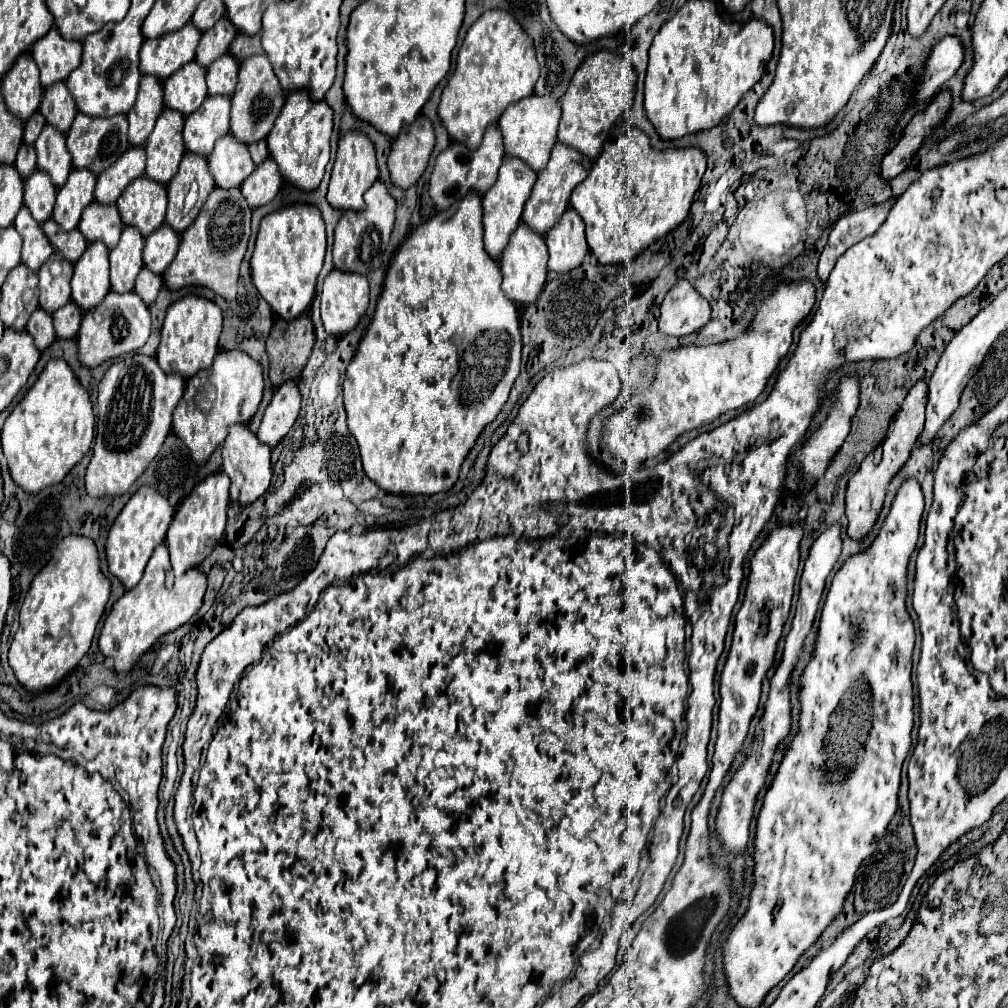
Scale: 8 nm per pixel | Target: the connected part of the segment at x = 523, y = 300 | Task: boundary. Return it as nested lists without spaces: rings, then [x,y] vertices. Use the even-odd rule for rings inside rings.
[[[521,222],[517,230],[511,234],[499,264],[503,272],[501,288],[505,296],[519,304],[533,304],[533,300],[537,300],[537,296],[541,294],[541,288],[545,286],[545,278],[547,278],[547,246],[543,236],[533,232],[533,228],[529,228],[525,222]]]

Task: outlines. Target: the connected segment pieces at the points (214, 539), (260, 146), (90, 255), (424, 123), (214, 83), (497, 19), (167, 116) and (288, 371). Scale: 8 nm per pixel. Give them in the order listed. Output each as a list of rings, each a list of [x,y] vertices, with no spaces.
[[[223,472],[207,476],[179,504],[165,538],[165,544],[171,554],[171,570],[175,576],[185,574],[193,566],[199,566],[213,552],[225,530],[227,508],[229,508],[229,478]]]
[[[257,140],[253,144],[249,144],[249,152],[251,152],[251,158],[255,164],[261,164],[267,156],[269,156],[269,150],[267,150],[267,142],[265,140]]]
[[[91,242],[85,254],[77,260],[73,280],[71,280],[71,298],[83,308],[95,308],[101,304],[103,296],[111,290],[109,284],[109,248],[101,242]]]
[[[419,114],[417,120],[409,128],[405,128],[405,132],[401,132],[393,142],[387,160],[391,182],[399,188],[413,186],[425,172],[425,166],[433,152],[433,144],[433,124],[427,116]]]
[[[225,54],[217,58],[209,68],[207,68],[207,88],[211,96],[217,94],[233,94],[237,86],[237,72],[239,72],[239,62],[233,54]]]
[[[487,10],[467,30],[455,72],[441,94],[439,118],[453,140],[475,150],[483,140],[487,124],[497,122],[509,104],[533,94],[537,78],[539,64],[531,36],[509,12]]]
[[[165,108],[147,138],[147,168],[145,174],[161,184],[167,184],[179,170],[179,162],[185,154],[185,144],[181,136],[183,114]]]
[[[307,314],[285,322],[277,320],[273,324],[273,332],[267,340],[269,354],[269,380],[275,388],[279,388],[287,380],[297,380],[301,370],[305,368],[311,350],[315,344],[313,322]]]

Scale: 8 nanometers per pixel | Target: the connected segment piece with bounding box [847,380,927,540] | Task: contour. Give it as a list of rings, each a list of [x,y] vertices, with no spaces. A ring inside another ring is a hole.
[[[919,380],[909,390],[909,394],[905,398],[901,410],[893,416],[893,420],[889,424],[885,440],[879,444],[881,458],[873,460],[873,454],[869,454],[861,462],[861,466],[853,474],[853,478],[849,480],[849,484],[847,484],[847,520],[849,520],[847,534],[853,540],[861,540],[871,530],[871,526],[875,524],[875,518],[879,516],[879,512],[883,508],[885,490],[887,490],[891,478],[905,464],[905,460],[909,458],[909,454],[911,454],[911,450],[915,446],[915,440],[921,434],[921,428],[923,428],[923,422],[925,422],[925,404],[927,404],[927,384],[925,384],[925,380]]]

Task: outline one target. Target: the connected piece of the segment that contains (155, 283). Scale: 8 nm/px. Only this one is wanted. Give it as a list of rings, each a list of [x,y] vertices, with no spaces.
[[[143,266],[141,272],[137,274],[135,294],[141,296],[141,300],[145,300],[145,304],[151,304],[151,302],[155,302],[161,286],[163,286],[163,278],[159,274],[151,272],[147,266]]]

